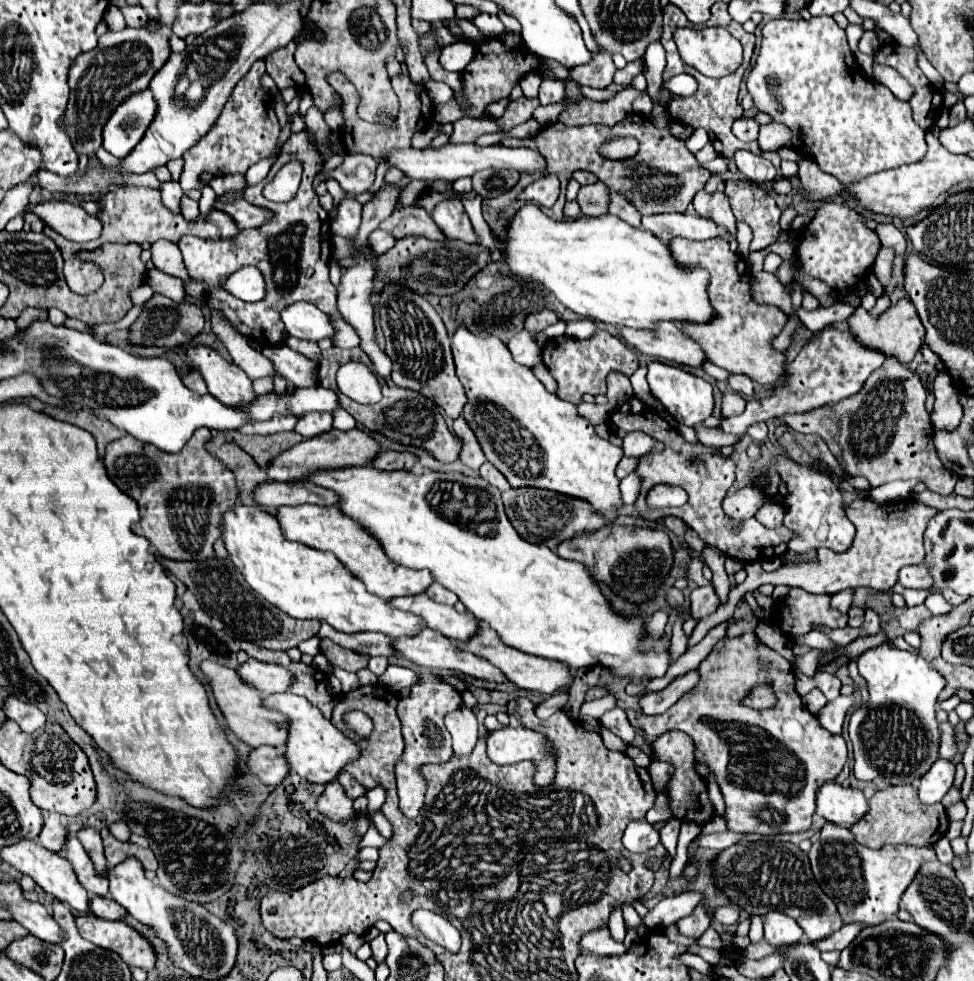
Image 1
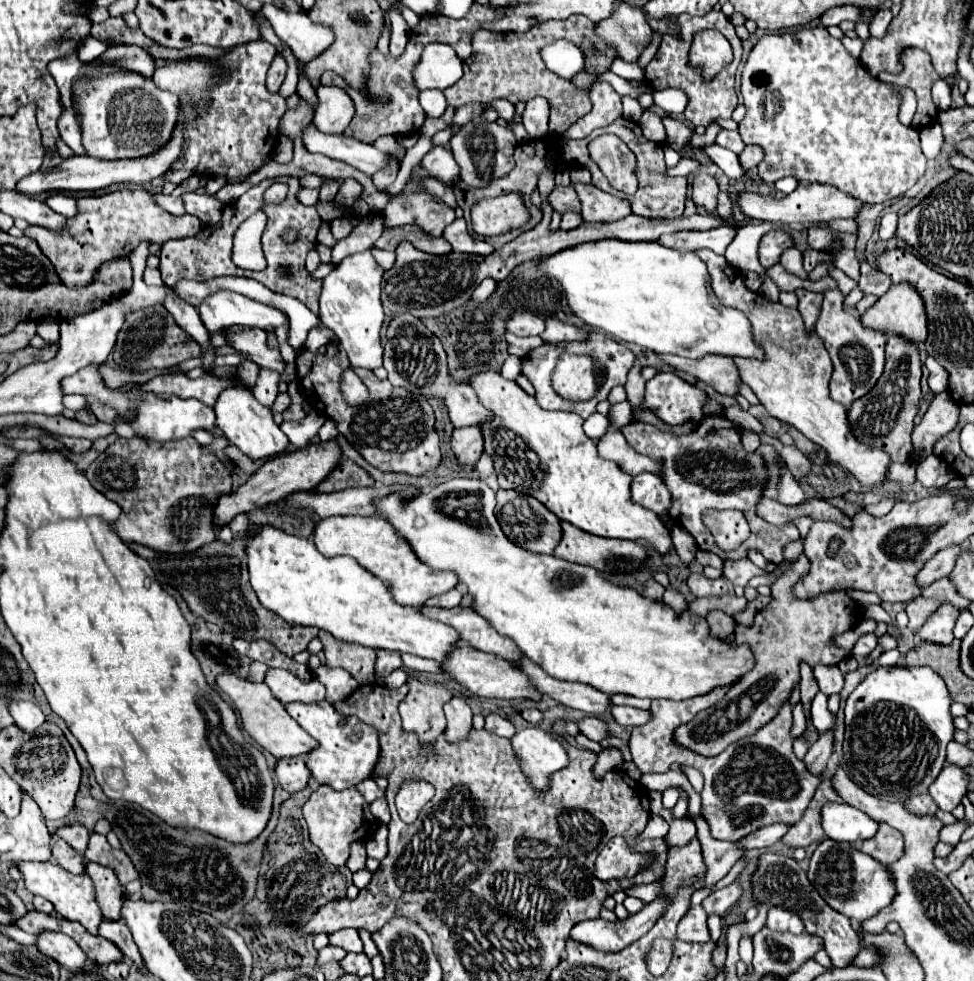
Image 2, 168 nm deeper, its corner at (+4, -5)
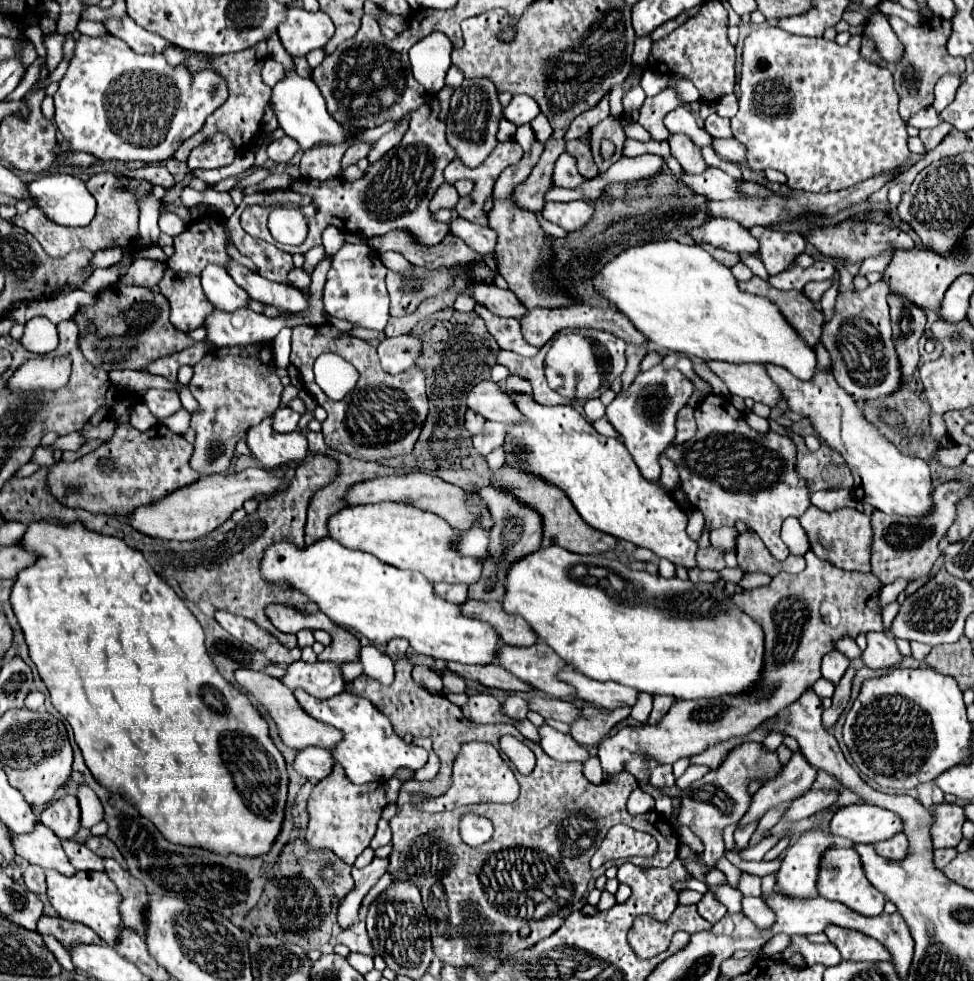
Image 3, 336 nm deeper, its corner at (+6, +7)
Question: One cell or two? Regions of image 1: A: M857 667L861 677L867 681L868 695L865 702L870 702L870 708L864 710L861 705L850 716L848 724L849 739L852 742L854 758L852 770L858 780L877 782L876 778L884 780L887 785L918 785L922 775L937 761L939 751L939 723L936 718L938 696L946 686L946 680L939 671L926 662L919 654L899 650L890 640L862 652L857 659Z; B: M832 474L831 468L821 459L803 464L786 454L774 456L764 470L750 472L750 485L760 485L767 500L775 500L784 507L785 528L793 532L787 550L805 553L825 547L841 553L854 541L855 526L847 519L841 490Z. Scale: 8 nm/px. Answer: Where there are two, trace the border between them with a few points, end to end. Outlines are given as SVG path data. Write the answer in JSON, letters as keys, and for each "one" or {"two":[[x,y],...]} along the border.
{"A":"one","B":"one"}

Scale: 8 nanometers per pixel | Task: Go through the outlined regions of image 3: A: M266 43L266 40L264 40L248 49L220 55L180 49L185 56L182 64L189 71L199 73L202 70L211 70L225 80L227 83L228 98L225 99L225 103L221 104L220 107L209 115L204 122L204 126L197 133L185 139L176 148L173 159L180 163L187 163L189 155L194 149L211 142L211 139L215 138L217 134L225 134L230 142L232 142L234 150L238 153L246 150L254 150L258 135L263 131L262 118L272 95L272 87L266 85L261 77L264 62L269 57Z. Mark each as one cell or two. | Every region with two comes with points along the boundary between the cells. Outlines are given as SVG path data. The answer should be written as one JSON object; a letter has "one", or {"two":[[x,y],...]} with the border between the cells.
{"A":"one"}

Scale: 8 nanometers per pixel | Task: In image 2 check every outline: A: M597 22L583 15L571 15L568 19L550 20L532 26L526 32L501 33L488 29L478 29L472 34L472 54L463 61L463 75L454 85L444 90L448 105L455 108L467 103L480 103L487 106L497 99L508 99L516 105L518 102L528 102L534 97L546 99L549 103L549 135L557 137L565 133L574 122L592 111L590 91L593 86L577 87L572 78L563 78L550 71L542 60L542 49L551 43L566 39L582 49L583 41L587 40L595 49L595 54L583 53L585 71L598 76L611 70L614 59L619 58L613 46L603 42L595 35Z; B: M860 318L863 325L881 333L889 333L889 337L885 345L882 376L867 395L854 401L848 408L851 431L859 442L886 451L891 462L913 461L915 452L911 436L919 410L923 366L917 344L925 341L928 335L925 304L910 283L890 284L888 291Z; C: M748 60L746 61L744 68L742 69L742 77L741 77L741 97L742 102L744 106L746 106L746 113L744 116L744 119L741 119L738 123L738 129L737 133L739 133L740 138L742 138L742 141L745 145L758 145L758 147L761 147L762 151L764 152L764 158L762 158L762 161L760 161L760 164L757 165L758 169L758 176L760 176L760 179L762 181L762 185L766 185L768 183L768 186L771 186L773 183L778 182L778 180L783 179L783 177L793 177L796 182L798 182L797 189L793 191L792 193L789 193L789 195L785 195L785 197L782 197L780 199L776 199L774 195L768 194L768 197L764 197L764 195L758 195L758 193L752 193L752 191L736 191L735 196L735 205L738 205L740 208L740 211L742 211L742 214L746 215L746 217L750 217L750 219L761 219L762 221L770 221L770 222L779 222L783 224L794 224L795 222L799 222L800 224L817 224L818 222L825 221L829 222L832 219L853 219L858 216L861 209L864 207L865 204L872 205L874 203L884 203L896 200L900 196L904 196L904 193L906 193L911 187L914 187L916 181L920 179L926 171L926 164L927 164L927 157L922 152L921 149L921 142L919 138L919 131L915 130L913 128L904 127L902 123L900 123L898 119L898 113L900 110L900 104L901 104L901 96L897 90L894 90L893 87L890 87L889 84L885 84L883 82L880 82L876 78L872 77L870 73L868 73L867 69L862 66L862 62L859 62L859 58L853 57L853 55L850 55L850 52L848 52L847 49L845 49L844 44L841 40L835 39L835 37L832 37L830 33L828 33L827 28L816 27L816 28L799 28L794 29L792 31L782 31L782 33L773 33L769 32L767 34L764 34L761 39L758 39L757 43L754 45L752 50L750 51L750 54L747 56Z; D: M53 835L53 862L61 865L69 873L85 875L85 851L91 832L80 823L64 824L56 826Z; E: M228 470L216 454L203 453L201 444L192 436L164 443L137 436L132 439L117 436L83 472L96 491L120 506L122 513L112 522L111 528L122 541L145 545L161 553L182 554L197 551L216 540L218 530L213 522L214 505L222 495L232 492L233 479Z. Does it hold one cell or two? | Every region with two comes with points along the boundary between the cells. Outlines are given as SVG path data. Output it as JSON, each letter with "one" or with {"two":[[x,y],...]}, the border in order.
{"A":"one","B":{"two":[[889,333],[904,336],[916,344]]},"C":{"two":[[798,186],[813,182],[829,184],[858,198],[864,204]]},"D":{"two":[[53,836],[61,838],[84,856]]},"E":"one"}

